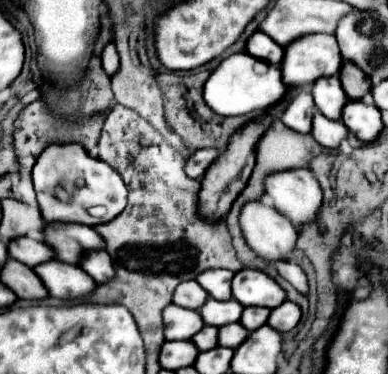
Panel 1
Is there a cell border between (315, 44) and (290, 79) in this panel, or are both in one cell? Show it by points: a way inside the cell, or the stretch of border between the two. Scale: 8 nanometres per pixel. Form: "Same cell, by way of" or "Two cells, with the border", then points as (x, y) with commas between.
Same cell, by way of (293, 76)

